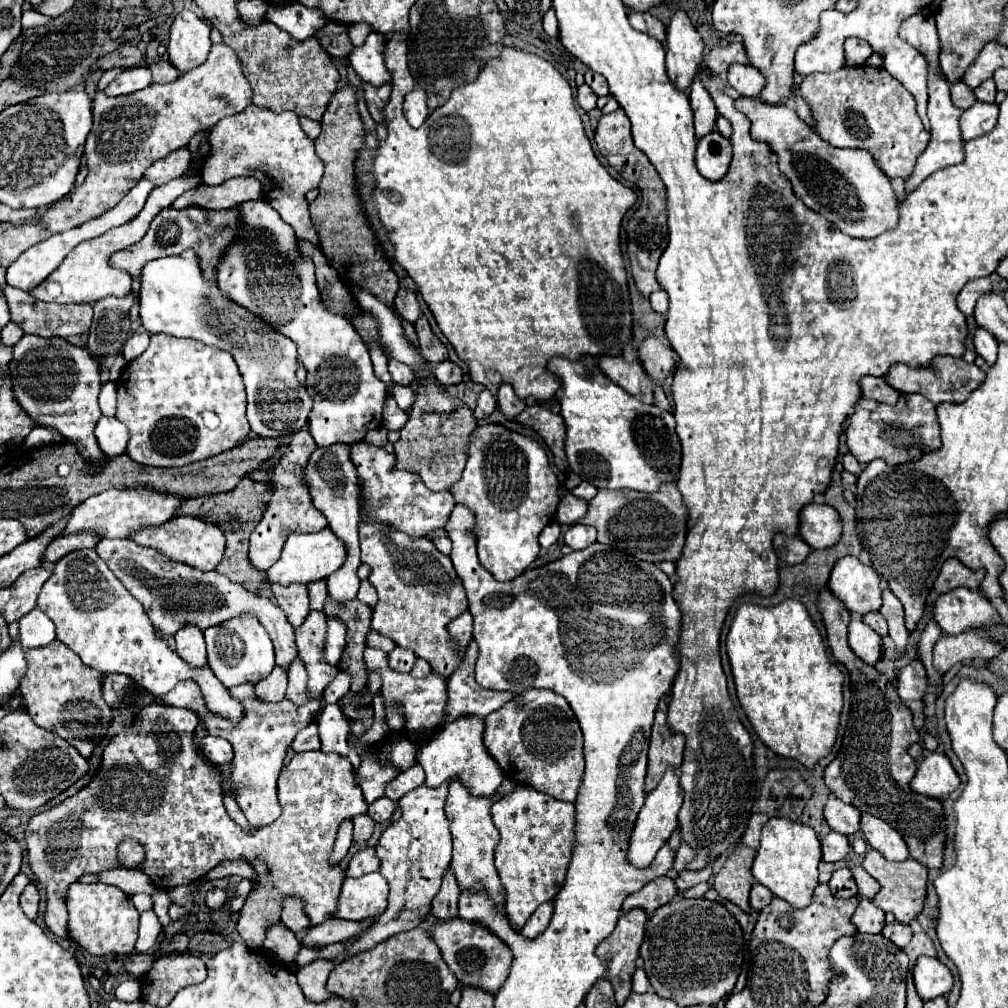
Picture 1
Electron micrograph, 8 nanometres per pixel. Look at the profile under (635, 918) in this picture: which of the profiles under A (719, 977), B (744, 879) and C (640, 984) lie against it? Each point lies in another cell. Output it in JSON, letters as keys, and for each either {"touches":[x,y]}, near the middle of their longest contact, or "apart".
{"A":{"touches":[643,939]},"B":"apart","C":{"touches":[632,978]}}

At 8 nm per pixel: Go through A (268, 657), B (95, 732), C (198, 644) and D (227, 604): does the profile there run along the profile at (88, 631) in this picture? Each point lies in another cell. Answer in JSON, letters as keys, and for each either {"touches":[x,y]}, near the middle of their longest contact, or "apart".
{"A":{"touches":[217,677]},"B":{"touches":[79,656]},"C":{"touches":[187,662]},"D":{"touches":[130,593]}}

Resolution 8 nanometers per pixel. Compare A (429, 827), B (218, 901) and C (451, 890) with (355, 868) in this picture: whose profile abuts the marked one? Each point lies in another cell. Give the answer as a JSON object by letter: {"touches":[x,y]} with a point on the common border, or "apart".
{"A":{"touches":[377,857]},"B":"apart","C":"apart"}

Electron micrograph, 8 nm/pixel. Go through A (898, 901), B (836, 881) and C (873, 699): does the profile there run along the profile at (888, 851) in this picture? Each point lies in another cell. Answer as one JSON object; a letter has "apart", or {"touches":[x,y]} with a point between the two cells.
{"A":{"touches":[886,859]},"B":"apart","C":{"touches":[892,828]}}

